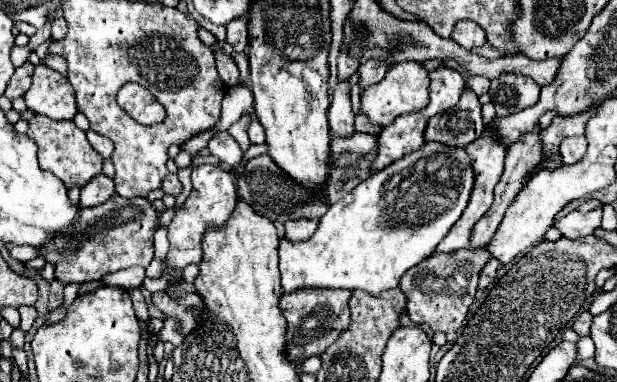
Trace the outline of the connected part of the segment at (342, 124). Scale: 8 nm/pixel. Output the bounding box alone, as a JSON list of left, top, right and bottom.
[328,82,356,138]

